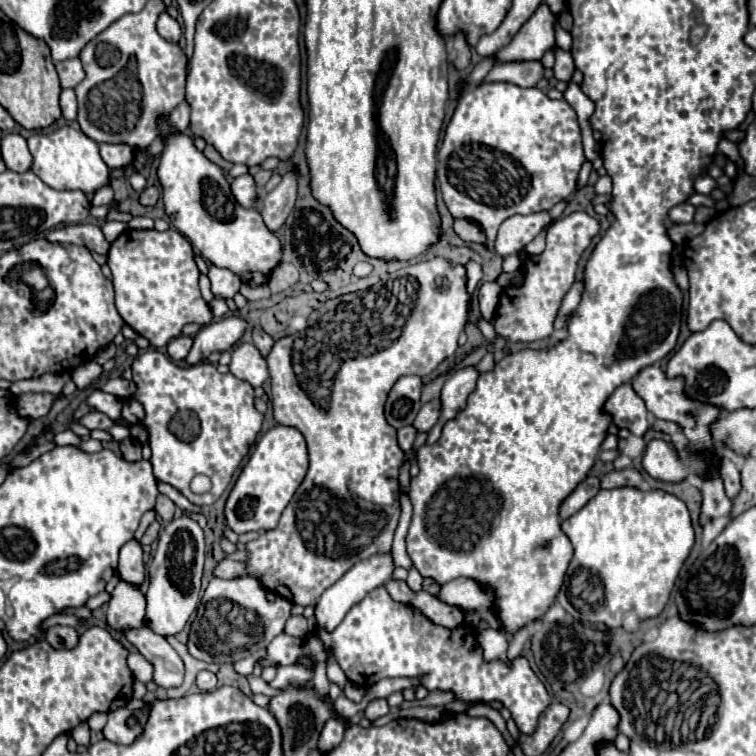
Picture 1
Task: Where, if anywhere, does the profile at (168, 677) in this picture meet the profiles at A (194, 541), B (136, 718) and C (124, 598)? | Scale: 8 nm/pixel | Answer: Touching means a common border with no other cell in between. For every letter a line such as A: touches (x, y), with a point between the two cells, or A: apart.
A: touches (154, 631)
B: apart
C: touches (131, 627)

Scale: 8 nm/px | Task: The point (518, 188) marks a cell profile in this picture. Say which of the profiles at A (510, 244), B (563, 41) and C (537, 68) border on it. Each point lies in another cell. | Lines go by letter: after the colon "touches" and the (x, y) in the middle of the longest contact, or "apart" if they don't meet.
A: touches (526, 214)
B: apart
C: touches (510, 83)

